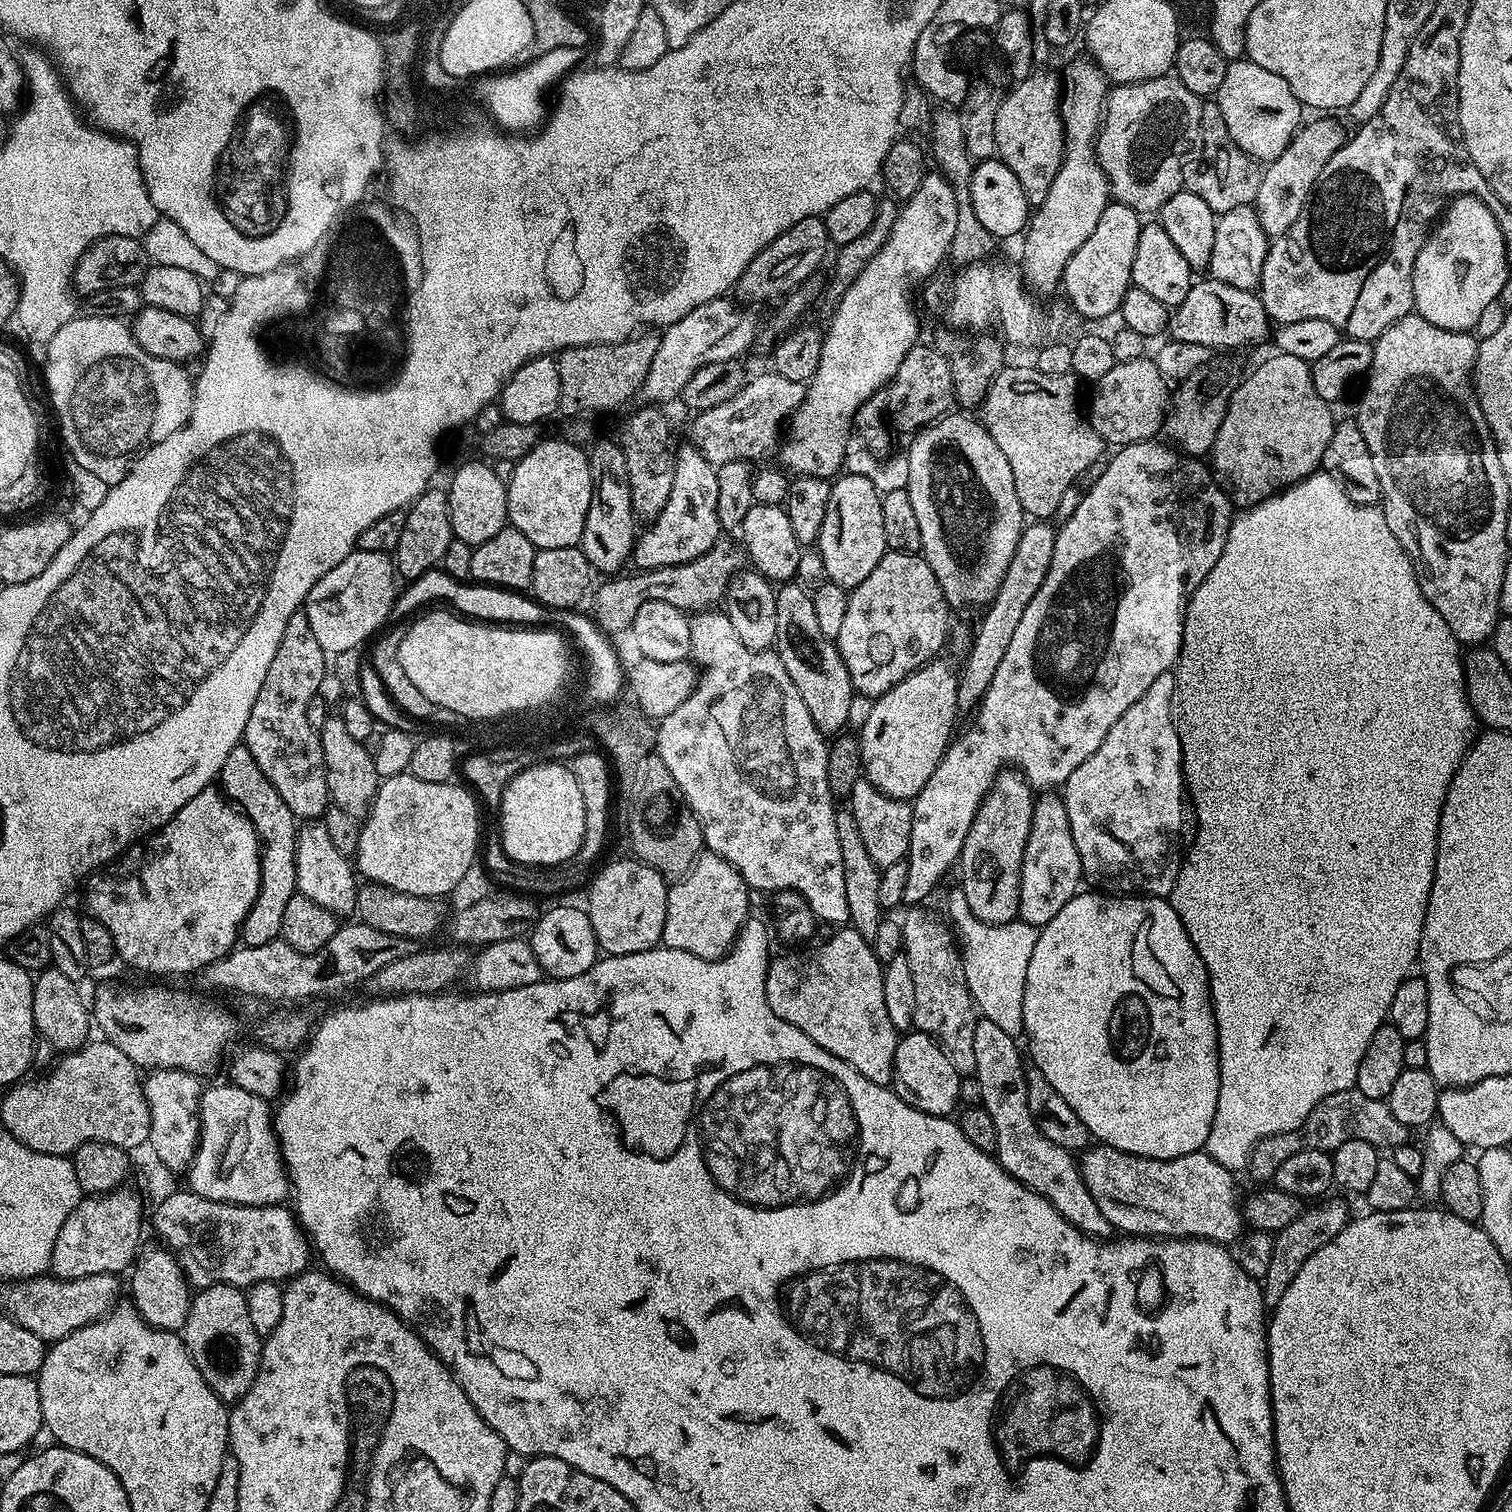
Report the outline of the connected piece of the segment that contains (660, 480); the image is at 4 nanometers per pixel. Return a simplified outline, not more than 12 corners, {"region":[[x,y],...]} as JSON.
{"region":[[648,404],[622,426],[631,506],[651,522],[669,500],[678,447]]}

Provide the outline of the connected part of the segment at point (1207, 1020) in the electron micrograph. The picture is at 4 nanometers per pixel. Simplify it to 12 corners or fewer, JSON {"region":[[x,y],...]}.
{"region":[[1158,896],[1039,929],[1031,1063],[1093,1141],[1201,1151],[1208,971]]}

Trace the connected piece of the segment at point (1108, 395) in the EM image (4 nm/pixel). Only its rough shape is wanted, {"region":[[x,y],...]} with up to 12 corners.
{"region":[[1153,359],[1095,381],[1092,429],[1105,445],[1151,440],[1170,388]]}

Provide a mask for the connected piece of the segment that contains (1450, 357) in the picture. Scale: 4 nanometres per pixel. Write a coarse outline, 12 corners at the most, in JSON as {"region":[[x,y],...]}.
{"region":[[1409,314],[1354,419],[1457,641],[1501,619],[1510,485],[1478,340]]}

